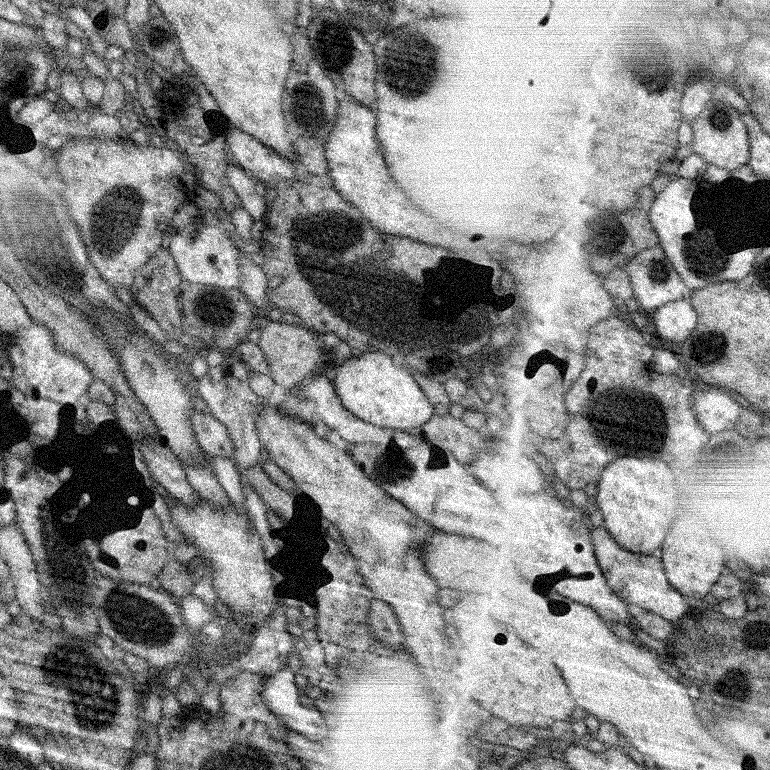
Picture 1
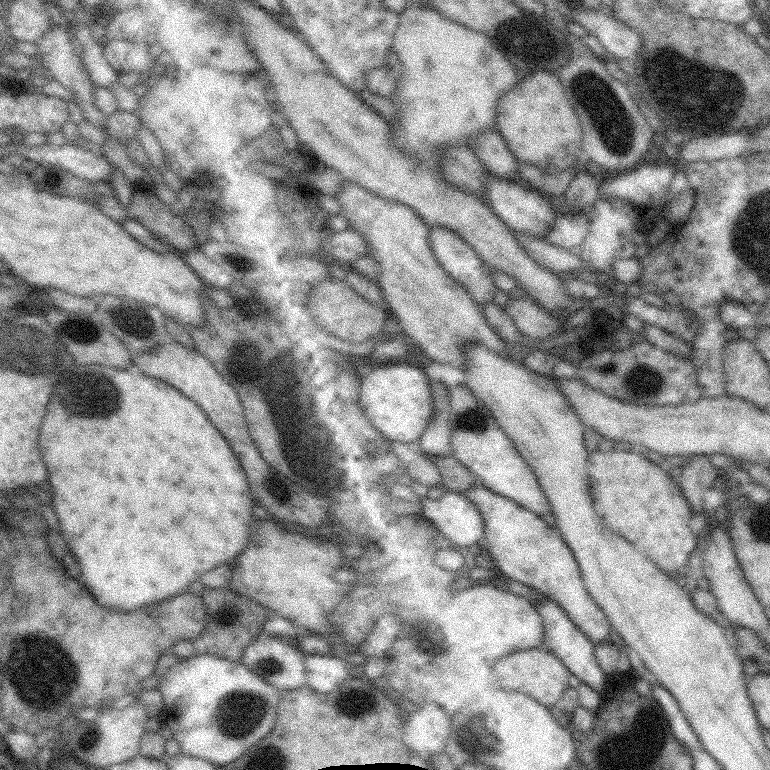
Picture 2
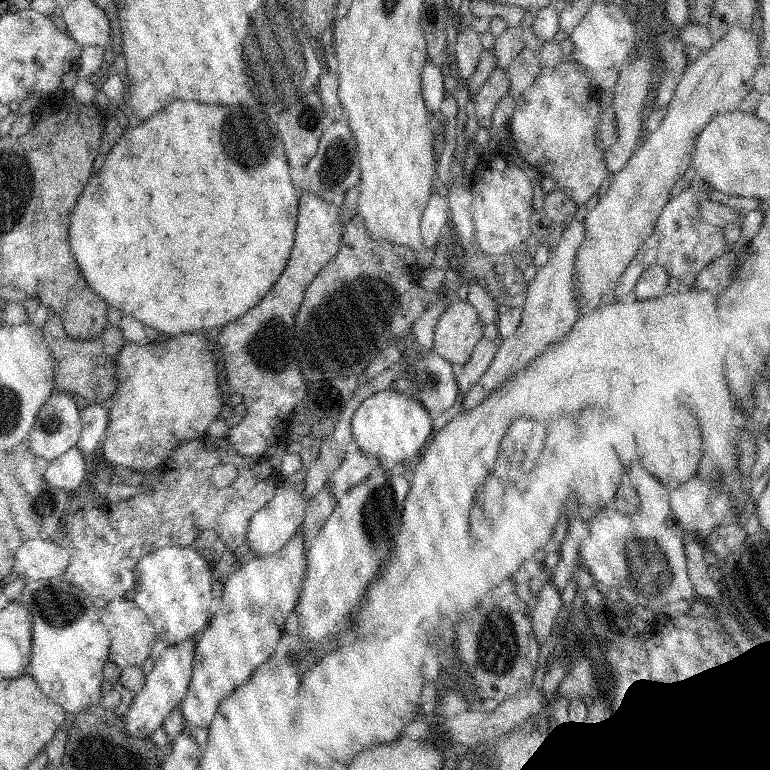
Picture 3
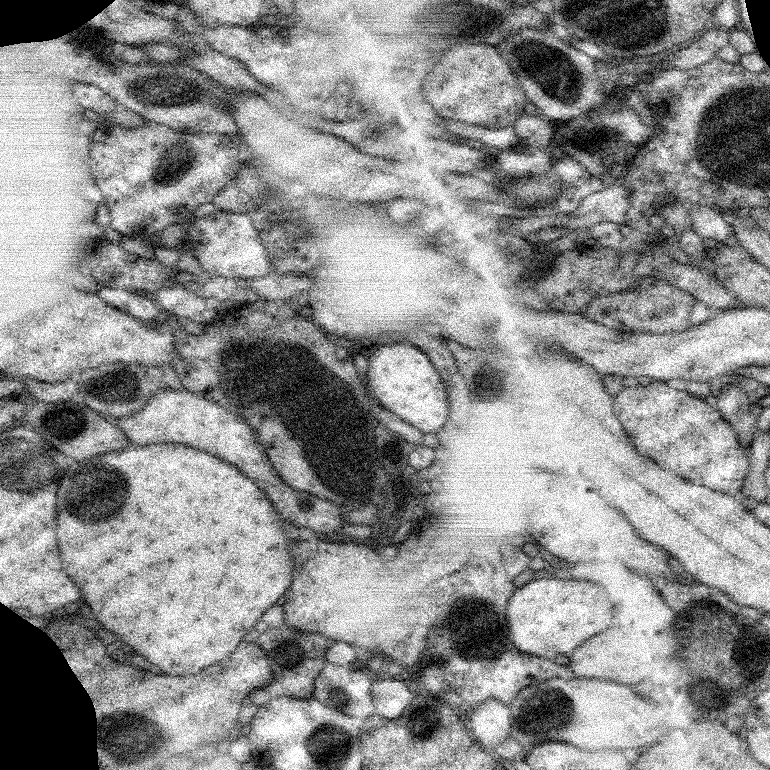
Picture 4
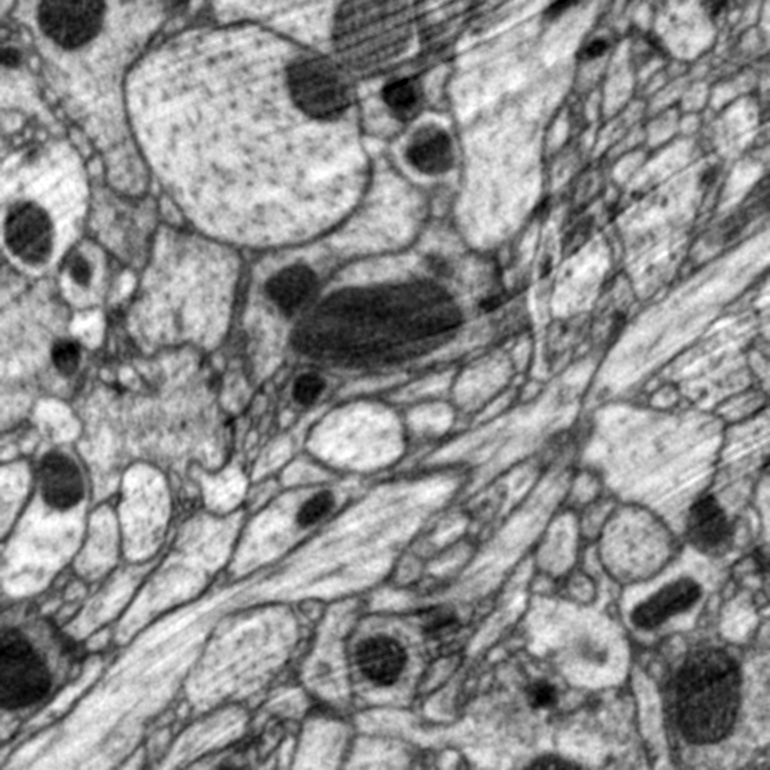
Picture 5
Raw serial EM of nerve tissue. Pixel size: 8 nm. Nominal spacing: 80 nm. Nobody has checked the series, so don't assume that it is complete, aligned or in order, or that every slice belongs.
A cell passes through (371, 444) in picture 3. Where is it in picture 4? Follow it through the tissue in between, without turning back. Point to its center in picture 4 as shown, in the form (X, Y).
(400, 377)

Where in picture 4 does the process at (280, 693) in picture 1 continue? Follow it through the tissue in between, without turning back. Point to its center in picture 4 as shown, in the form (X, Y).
(711, 225)

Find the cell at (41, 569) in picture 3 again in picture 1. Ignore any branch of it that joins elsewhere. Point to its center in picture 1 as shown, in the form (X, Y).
(718, 413)

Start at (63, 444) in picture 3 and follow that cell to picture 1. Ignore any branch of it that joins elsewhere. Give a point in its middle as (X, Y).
(654, 278)

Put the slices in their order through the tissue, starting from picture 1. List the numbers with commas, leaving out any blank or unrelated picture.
1, 4, 2, 5, 3

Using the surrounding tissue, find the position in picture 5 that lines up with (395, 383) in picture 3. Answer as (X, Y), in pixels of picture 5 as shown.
(382, 404)

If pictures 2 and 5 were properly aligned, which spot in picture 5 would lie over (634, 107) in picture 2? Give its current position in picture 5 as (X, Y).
(678, 634)

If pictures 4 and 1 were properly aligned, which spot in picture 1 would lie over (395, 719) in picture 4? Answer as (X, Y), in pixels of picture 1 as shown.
(701, 324)

